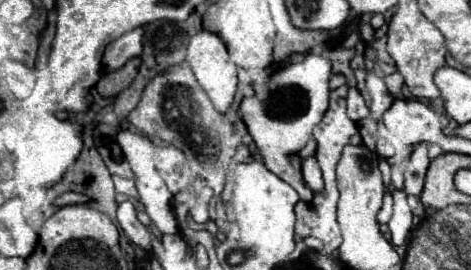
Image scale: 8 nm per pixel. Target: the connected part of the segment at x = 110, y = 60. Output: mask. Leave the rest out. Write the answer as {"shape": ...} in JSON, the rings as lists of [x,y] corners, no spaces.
{"shape":[[[143,27],[127,31],[119,39],[109,43],[103,55],[103,67],[121,69],[131,57],[137,57],[141,53],[141,37],[143,37]]]}

